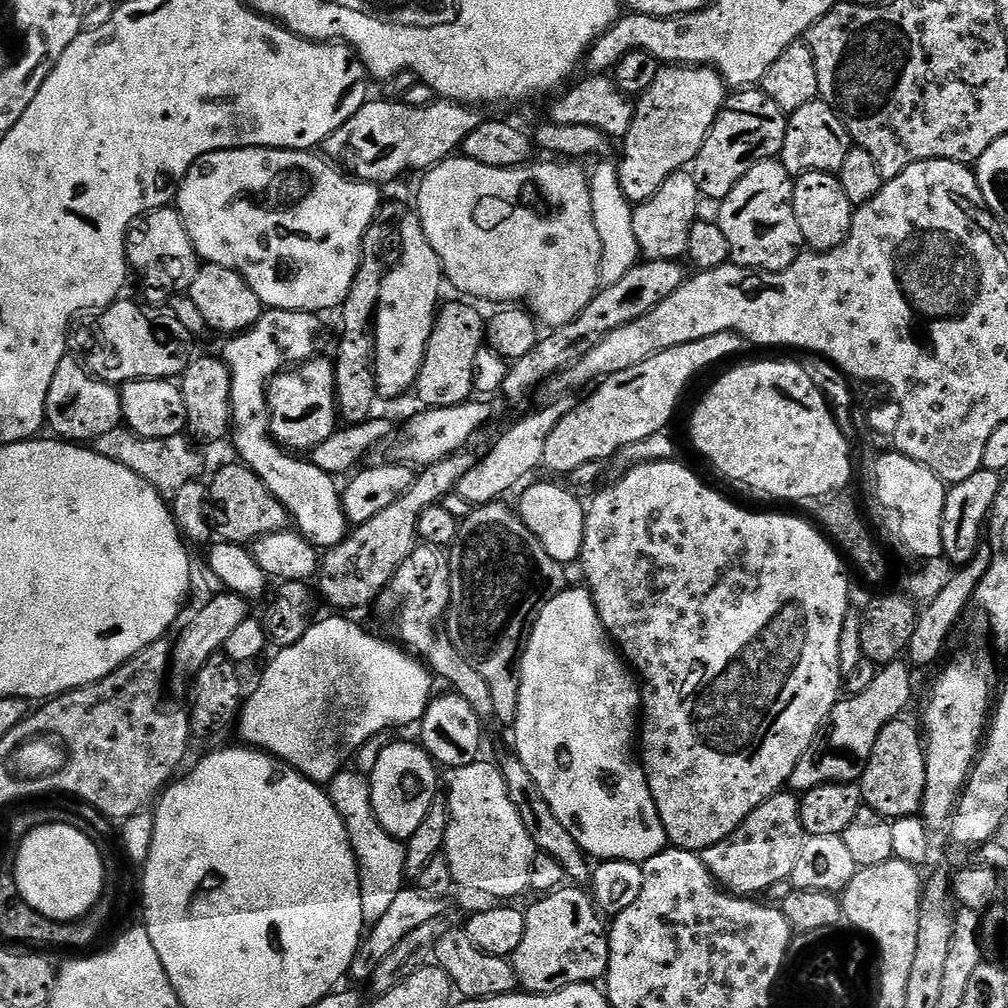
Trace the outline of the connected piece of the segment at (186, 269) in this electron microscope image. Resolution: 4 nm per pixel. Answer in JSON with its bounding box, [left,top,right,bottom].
[126,207,198,292]

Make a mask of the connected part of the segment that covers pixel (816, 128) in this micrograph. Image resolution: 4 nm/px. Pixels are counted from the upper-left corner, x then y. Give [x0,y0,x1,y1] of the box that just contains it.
[779,98,854,177]

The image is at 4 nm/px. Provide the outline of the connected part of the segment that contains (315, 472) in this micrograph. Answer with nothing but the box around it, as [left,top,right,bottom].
[222,308,350,550]

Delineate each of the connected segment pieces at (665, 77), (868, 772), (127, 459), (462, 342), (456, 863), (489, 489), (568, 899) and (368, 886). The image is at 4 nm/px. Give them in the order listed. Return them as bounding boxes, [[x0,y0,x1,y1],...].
[[614,66,726,205],[858,719,926,819],[92,426,206,498],[414,303,486,409],[442,758,536,896],[455,398,574,506],[510,886,608,994],[326,770,406,925]]

